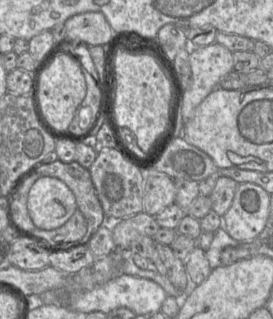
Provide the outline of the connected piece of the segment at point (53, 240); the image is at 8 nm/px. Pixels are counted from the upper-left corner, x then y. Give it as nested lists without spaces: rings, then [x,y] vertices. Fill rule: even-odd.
[[[56,160],[51,164],[41,167],[25,182],[24,186],[28,186],[26,194],[28,194],[30,187],[37,179],[45,176],[55,177],[63,181],[73,192],[78,209],[71,218],[59,228],[42,231],[36,227],[33,232],[35,234],[34,237],[48,246],[73,243],[85,237],[92,238],[99,228],[107,223],[107,218],[97,197],[89,170],[81,166],[77,161],[64,163],[60,160]]]

